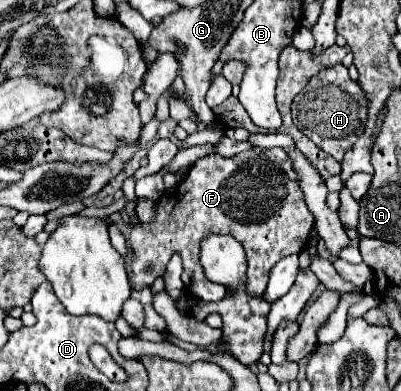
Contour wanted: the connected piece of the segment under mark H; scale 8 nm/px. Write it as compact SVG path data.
M335 65L331 69L323 69L313 79L309 79L309 85L305 85L305 89L293 99L291 115L299 131L303 131L325 153L341 161L345 151L349 151L365 133L367 103L369 101L365 99L359 81L353 81L349 77L347 67Z

